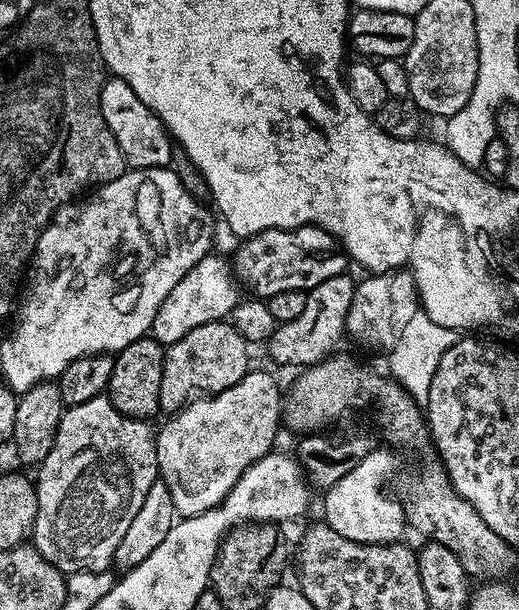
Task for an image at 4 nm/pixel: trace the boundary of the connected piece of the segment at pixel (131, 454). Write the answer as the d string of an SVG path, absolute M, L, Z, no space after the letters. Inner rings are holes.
M99 396L92 400L84 400L84 404L76 404L75 406L67 406L62 411L62 419L56 428L56 440L52 444L52 448L48 452L48 456L44 456L44 460L37 467L36 473L36 489L38 492L38 507L36 508L36 524L34 525L34 533L32 535L32 544L40 552L40 556L44 556L44 560L48 560L48 564L52 564L61 574L71 575L80 572L100 572L101 570L110 570L116 548L119 547L120 540L123 539L124 532L131 525L131 521L135 519L136 512L144 502L144 498L148 494L148 490L154 482L159 481L158 457L156 456L156 448L154 440L155 431L150 430L151 423L140 418L129 418L124 416L118 409L111 404L109 397Z

